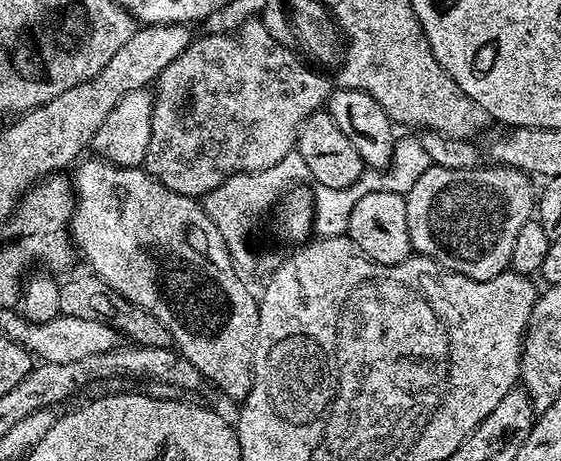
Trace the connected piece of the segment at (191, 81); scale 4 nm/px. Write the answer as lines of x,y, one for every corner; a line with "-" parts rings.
251,17
237,28
233,33
213,33
214,35
202,35
191,38
190,44
180,57
176,57
176,61
172,61
170,65
162,73
158,75
156,82
152,87
154,104
152,105
152,135
148,141
148,151
146,153
146,162
144,169
152,177
156,177
158,181
164,185
168,185
168,189
172,189
181,195
191,197
204,197
212,189
219,187
229,175
236,175
240,171
263,171
264,169
272,169
272,165
282,163
284,157
288,157
288,153
296,150
298,145
298,134
304,125
304,121
314,111
321,111
327,106
327,100
332,92
332,83
325,79
325,74
319,73
313,66
307,65
300,58
297,50
287,47
285,43
280,42
276,38
275,32
262,22
261,18

